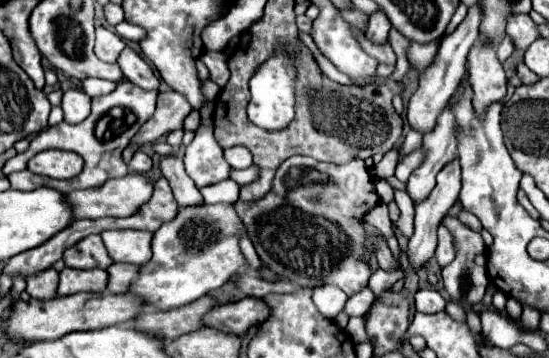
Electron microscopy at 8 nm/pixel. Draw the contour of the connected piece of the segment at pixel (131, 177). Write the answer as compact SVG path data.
M128 173L126 177L108 179L104 185L84 191L72 191L68 193L68 201L74 209L76 219L100 219L100 217L130 217L134 215L150 197L154 191L154 179L142 173Z

